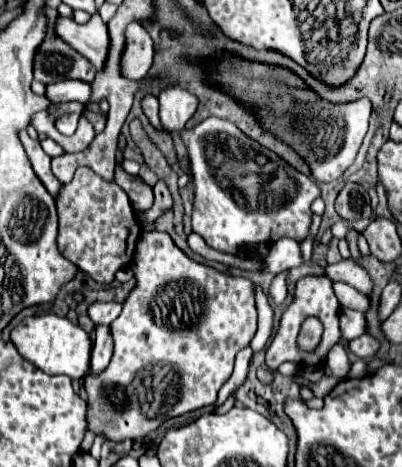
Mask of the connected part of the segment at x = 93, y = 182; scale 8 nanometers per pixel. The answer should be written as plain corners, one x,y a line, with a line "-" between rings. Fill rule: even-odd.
79,167
73,181
61,185
61,193
55,197
59,213
59,251
65,255
79,271
87,273
97,283
113,283
115,273
129,263
135,253
135,245
141,237
141,223
133,215
133,207
125,191
101,179
95,171

